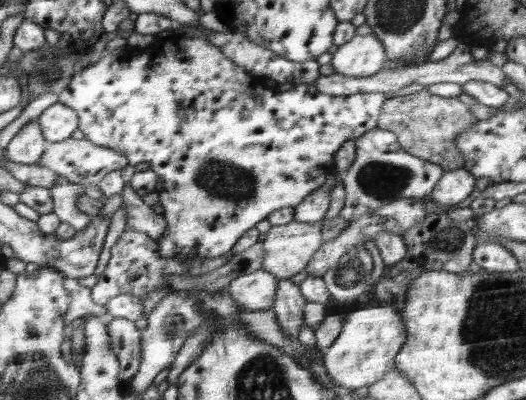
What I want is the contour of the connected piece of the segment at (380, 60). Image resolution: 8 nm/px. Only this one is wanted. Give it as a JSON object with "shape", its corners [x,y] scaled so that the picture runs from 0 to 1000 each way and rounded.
{"shape":[[[709,85],[675,88],[644,115],[627,160],[637,183],[662,193],[700,193],[722,180],[736,153],[736,125]]]}

